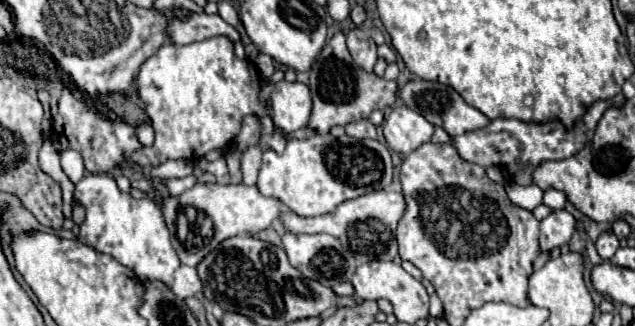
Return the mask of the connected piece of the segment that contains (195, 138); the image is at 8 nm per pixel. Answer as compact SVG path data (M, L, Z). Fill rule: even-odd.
M224 35L210 37L190 45L162 45L156 55L152 55L142 63L134 83L136 83L134 87L138 99L142 101L144 111L150 117L152 127L156 131L156 141L152 147L138 149L130 155L130 159L140 165L156 165L162 159L198 161L212 149L228 147L236 137L236 133L240 131L240 123L244 115L254 113L262 117L264 113L270 113L270 109L262 107L258 101L260 73L256 65L246 59L238 59L234 55L234 43Z

